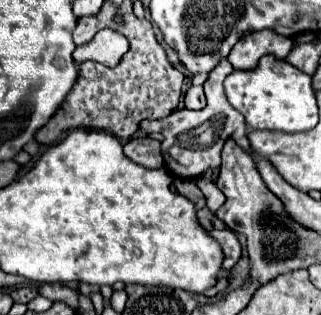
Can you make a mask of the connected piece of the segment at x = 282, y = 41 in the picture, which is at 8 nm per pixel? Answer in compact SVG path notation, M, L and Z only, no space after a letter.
M259 30L259 32L249 32L239 40L231 54L229 62L233 64L235 70L253 70L259 62L261 56L273 54L275 58L285 58L293 48L293 40L279 36L273 30Z

